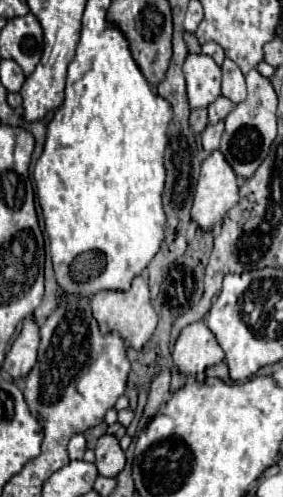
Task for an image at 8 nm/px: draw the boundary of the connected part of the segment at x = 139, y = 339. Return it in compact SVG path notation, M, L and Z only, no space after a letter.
M136 275L130 289L116 289L116 291L104 289L104 291L94 293L94 297L92 297L92 315L100 323L102 333L118 331L128 345L132 345L134 349L140 351L156 329L156 311L150 305L148 279L144 275Z

